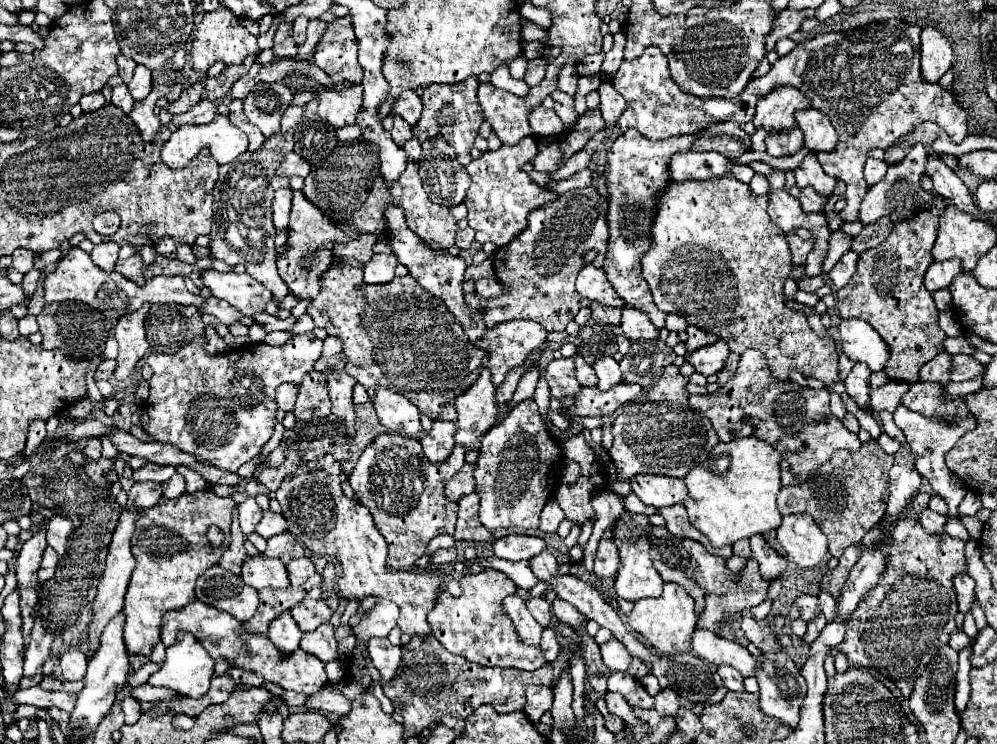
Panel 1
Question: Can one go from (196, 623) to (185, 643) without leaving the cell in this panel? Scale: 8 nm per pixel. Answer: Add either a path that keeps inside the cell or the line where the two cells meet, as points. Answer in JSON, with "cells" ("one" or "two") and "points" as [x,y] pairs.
{"cells":"two","points":[[166,648],[173,645],[179,631],[188,631],[201,641],[215,660]]}

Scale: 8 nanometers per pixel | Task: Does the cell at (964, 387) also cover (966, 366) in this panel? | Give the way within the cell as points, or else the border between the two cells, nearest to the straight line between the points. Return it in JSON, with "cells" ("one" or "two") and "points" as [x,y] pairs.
{"cells":"two","points":[[950,382],[968,381],[969,379],[973,379],[973,377],[978,377],[980,374],[984,374]]}

